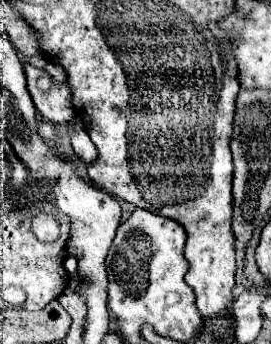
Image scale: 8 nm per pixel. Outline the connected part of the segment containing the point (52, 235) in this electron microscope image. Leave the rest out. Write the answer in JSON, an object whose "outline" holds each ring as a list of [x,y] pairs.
{"outline":[[[40,213],[32,219],[32,225],[34,225],[36,235],[42,241],[56,241],[58,239],[58,221],[56,221],[56,217]]]}

